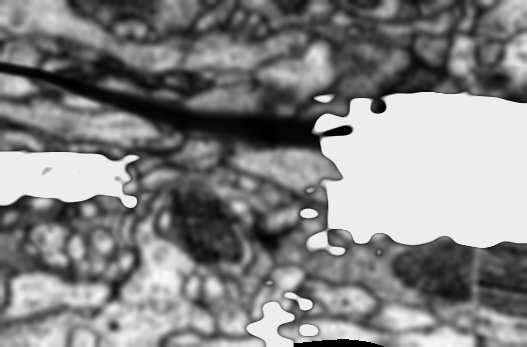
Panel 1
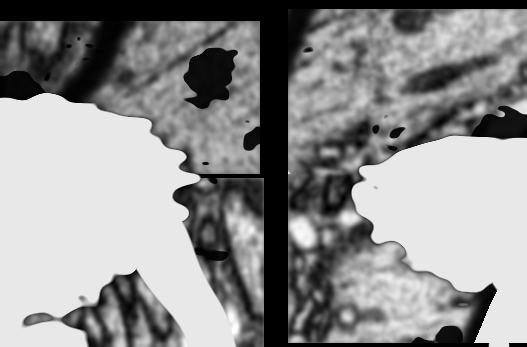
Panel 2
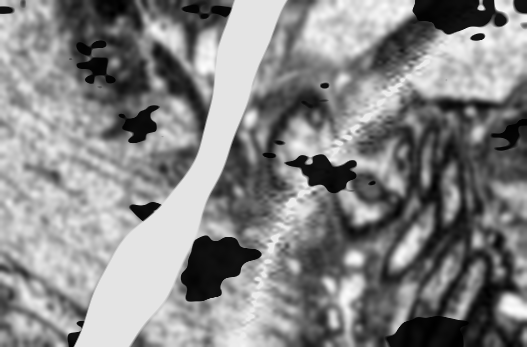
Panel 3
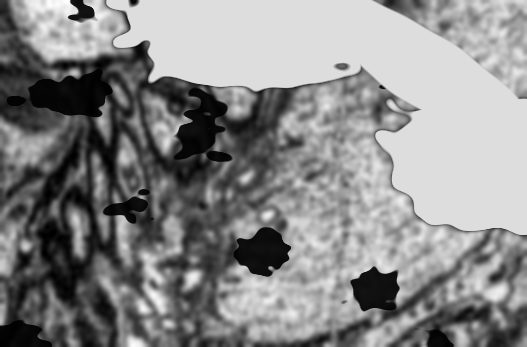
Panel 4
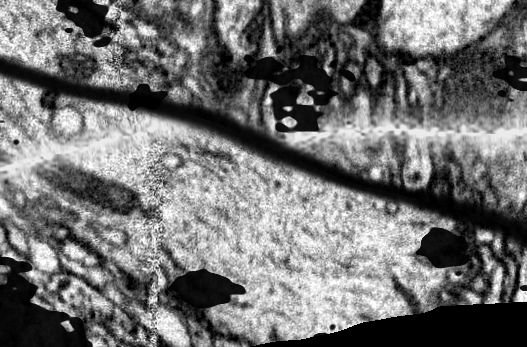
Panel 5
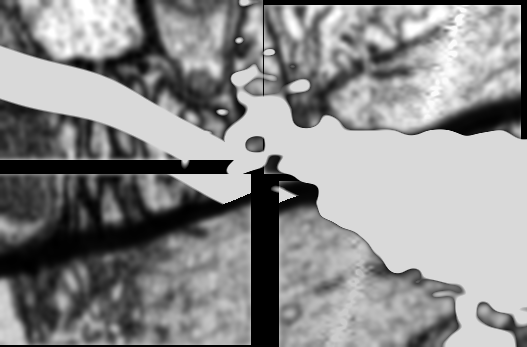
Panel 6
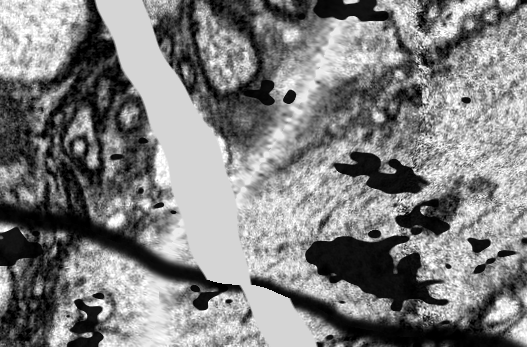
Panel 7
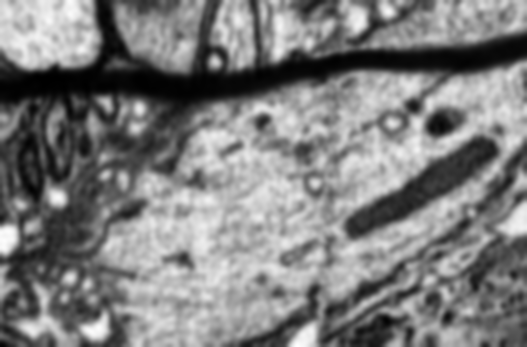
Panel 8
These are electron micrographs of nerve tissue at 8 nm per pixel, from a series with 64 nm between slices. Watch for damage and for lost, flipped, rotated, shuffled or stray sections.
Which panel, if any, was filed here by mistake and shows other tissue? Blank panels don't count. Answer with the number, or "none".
1

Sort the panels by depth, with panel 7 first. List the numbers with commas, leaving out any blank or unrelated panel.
7, 2, 5, 8, 6, 4, 3

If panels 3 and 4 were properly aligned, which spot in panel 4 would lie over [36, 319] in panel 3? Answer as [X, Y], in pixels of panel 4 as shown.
[462, 305]

